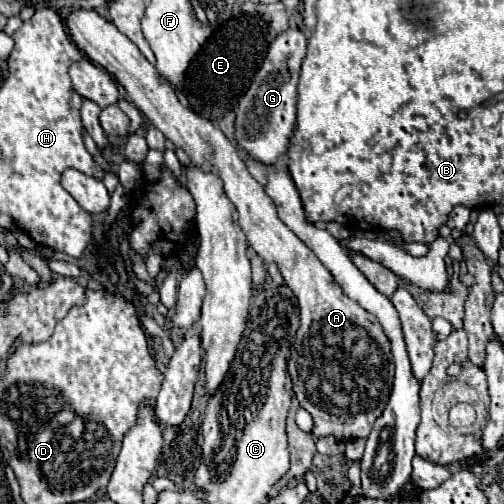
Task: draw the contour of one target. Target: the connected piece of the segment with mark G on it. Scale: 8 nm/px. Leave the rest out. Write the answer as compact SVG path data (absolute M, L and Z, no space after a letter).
M288 27L284 33L276 35L270 45L270 55L266 55L244 99L240 99L236 113L236 141L254 161L276 163L288 149L288 139L296 125L296 85L306 55L306 43L308 37L300 27Z

